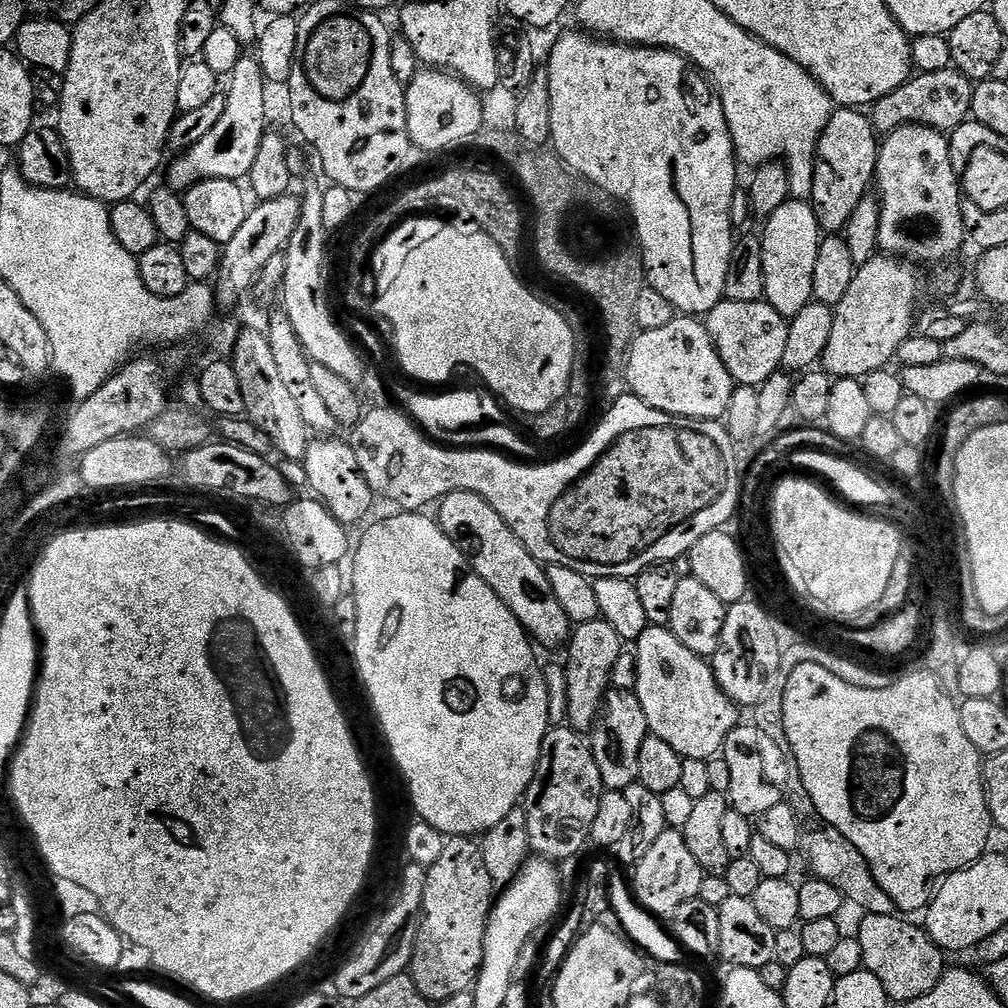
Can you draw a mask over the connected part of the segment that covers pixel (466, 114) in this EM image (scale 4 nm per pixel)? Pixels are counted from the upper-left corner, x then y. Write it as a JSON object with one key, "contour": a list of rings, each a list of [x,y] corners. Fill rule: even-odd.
{"contour":[[[425,67],[407,81],[406,122],[410,138],[417,149],[424,152],[440,152],[455,144],[464,144],[471,135],[485,127],[484,104],[481,93],[459,76],[447,71]]]}

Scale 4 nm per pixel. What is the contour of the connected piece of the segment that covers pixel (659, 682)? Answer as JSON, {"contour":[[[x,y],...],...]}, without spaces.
{"contour":[[[667,626],[648,627],[635,641],[634,651],[638,670],[634,691],[646,712],[649,733],[670,742],[684,759],[713,759],[737,726],[738,708],[718,686],[711,663],[682,646]]]}

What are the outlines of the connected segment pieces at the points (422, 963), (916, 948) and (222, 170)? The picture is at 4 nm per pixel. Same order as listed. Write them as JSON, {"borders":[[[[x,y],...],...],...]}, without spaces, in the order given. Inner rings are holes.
{"borders":[[[[453,836],[445,839],[445,849],[439,855],[438,862],[434,862],[432,867],[428,868],[424,910],[410,965],[411,978],[425,1000],[439,1002],[446,998],[454,998],[454,994],[467,992],[475,985],[476,975],[480,973],[484,957],[486,926],[492,916],[492,888],[494,889],[494,881],[490,878],[490,870],[486,870],[483,847],[471,836]]],[[[867,913],[856,937],[864,960],[863,967],[879,978],[886,986],[889,999],[896,1004],[913,1001],[929,993],[935,981],[946,974],[943,949],[937,947],[921,925],[906,920],[909,919],[899,915]]],[[[241,55],[238,66],[234,66],[232,71],[230,83],[232,85],[226,88],[228,101],[222,119],[200,141],[194,142],[194,146],[175,157],[176,161],[168,168],[167,187],[187,190],[198,182],[214,178],[240,182],[250,174],[268,128],[268,100],[264,97],[266,81],[259,59],[255,55]]]]}

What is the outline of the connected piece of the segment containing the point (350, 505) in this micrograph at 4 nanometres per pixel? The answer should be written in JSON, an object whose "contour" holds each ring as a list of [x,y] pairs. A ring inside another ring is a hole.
{"contour":[[[336,438],[309,439],[302,461],[308,479],[307,487],[312,490],[311,495],[325,504],[330,514],[334,514],[334,518],[338,518],[340,524],[353,526],[352,524],[367,518],[372,500],[374,501],[374,493],[362,474],[362,466],[358,466],[358,454],[354,454],[351,443],[347,439],[332,439]]]}

